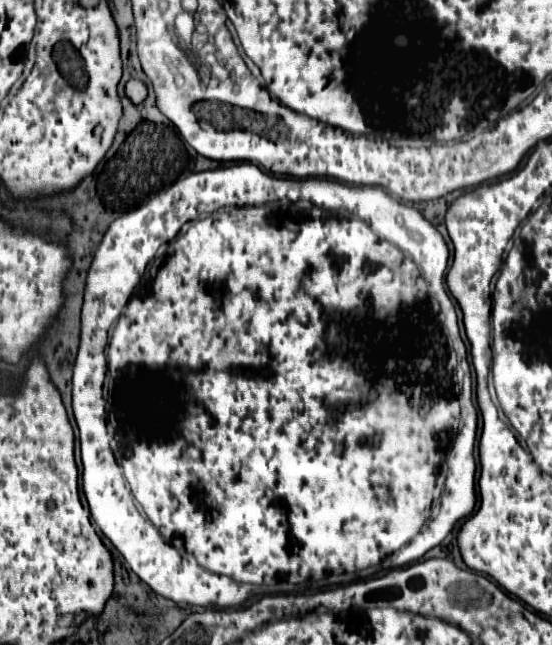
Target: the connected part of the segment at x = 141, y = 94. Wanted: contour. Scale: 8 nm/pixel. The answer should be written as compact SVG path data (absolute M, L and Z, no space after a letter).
M131 79L127 85L125 85L125 93L127 97L133 101L133 103L143 103L147 99L147 87L143 81L137 81L137 79Z

